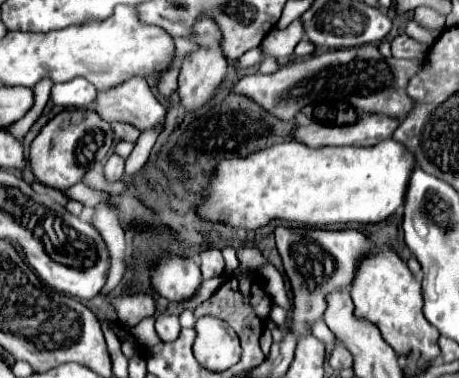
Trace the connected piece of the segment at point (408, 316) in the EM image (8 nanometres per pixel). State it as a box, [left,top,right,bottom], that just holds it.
[351,245,441,361]

